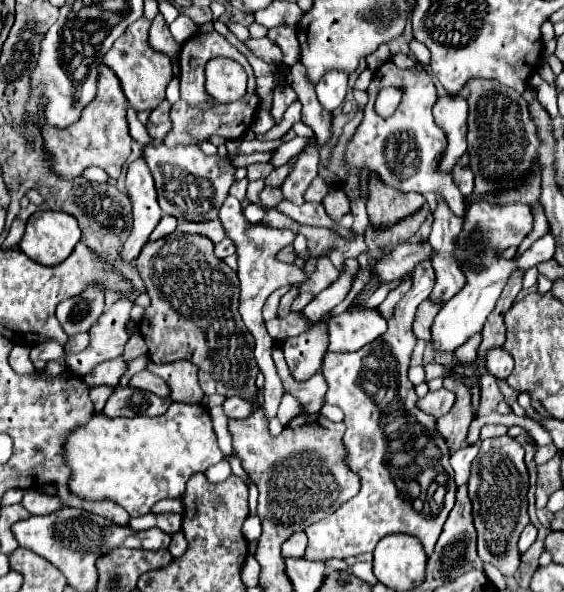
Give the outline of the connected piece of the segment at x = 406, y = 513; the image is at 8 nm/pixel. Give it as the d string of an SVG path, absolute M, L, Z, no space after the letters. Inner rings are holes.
M423 261L417 263L413 269L413 287L405 293L405 297L397 303L393 317L389 319L389 329L375 339L373 343L365 345L359 351L353 353L333 353L327 351L323 357L323 367L321 373L327 381L327 393L325 393L325 403L329 405L337 405L343 409L345 413L346 431L343 437L343 443L349 451L349 467L361 477L363 485L361 491L349 499L347 503L343 503L327 521L317 521L313 525L309 525L305 529L307 537L309 537L309 545L307 545L307 553L305 557L309 561L327 561L331 557L335 559L347 559L351 555L361 555L361 553L371 553L375 549L375 545L389 533L409 533L421 539L427 555L433 553L433 547L441 535L443 523L449 515L449 511L455 505L455 493L457 493L457 485L455 479L451 475L451 465L449 465L449 447L445 445L445 439L439 435L437 427L435 427L435 417L425 415L423 411L417 409L417 395L413 391L413 385L407 379L407 369L409 369L409 357L411 351L415 347L415 335L411 333L411 323L417 311L417 305L427 299L427 295L431 293L435 283L435 273L431 271L431 263ZM403 411L403 429L387 429L393 423L393 417L401 415ZM431 471L431 479L425 477L425 481L419 483L419 477ZM445 473L445 479L441 479L439 475ZM435 479L435 493L439 489L437 497L443 497L443 491L447 491L447 505L441 505L441 501L435 501L435 493L423 493Z

